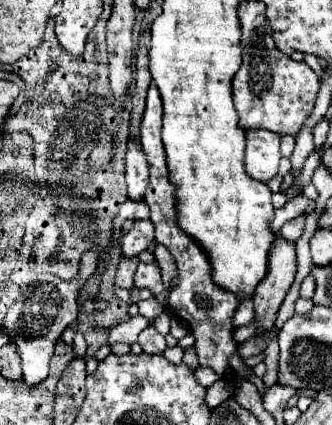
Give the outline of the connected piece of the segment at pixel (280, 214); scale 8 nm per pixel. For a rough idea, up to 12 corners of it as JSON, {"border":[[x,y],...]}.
{"border":[[306,195],[288,199],[276,209],[272,229],[278,233],[286,221],[302,215],[310,199]]}

